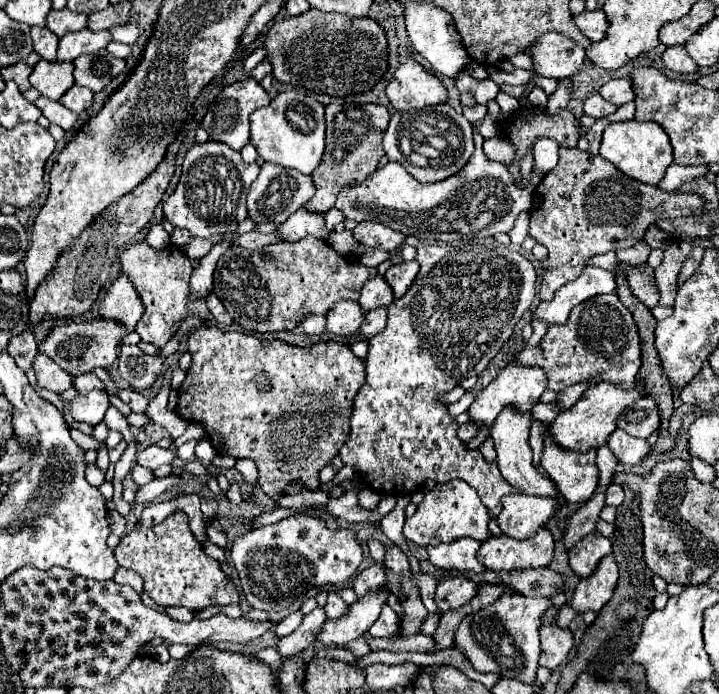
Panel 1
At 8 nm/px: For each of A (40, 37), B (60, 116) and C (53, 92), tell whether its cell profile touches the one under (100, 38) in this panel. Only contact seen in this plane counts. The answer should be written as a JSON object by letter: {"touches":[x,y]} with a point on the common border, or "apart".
{"A":{"touches":[57,48]},"B":"apart","C":{"touches":[64,61]}}

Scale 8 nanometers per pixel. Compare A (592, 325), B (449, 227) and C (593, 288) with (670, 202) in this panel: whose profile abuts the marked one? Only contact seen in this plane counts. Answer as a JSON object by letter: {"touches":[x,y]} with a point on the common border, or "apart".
{"A":"apart","B":{"touches":[533,193]},"C":{"touches":[561,286]}}

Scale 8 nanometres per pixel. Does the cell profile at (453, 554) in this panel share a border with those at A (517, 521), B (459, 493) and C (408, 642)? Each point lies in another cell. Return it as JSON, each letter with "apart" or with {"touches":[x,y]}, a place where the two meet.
{"A":"apart","B":{"touches":[455,540]},"C":"apart"}

